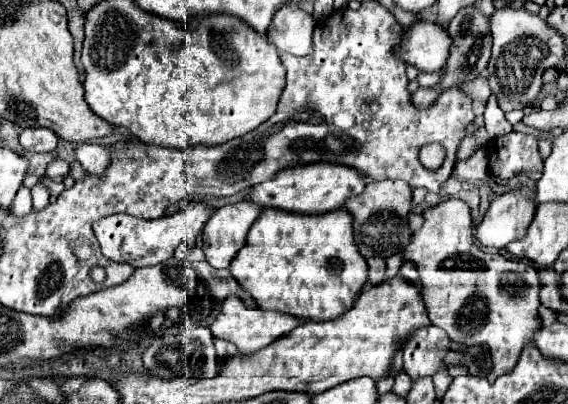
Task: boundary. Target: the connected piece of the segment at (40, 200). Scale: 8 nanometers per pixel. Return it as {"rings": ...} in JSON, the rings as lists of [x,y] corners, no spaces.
{"rings":[[[37,184],[37,186],[31,188],[31,196],[33,196],[33,210],[35,212],[43,210],[49,204],[49,192],[41,184]]]}

